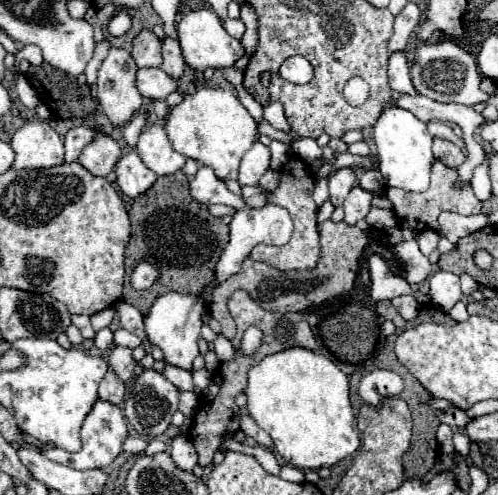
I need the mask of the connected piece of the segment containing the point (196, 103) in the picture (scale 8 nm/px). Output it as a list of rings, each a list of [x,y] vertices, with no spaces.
[[[201,85],[195,93],[185,93],[181,103],[169,109],[165,133],[177,153],[213,167],[219,179],[237,179],[239,161],[255,141],[257,123],[233,91]]]

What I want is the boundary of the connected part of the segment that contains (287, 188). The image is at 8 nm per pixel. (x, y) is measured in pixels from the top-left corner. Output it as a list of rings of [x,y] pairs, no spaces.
[[[293,157],[281,173],[281,185],[279,189],[275,189],[269,197],[271,203],[281,205],[285,209],[289,209],[291,217],[293,217],[293,225],[295,225],[295,233],[291,237],[291,241],[287,245],[275,247],[275,245],[257,245],[251,251],[251,257],[255,261],[261,263],[271,263],[271,267],[279,269],[279,271],[291,271],[291,269],[315,269],[319,257],[321,257],[321,245],[319,245],[319,233],[317,233],[317,205],[311,197],[313,193],[313,175],[309,171],[309,167],[299,159]]]

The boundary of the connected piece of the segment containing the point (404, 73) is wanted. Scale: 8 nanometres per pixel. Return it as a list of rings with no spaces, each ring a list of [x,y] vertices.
[[[393,53],[389,57],[389,85],[393,91],[397,93],[407,93],[407,95],[415,95],[415,87],[411,85],[411,77],[409,77],[409,63],[405,53]]]

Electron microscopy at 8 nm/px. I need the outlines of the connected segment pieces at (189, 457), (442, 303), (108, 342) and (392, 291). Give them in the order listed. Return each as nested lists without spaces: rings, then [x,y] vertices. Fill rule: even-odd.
[[[187,435],[175,437],[171,441],[169,453],[171,453],[175,465],[181,467],[183,471],[193,471],[193,467],[197,465],[197,453],[195,453],[195,447],[191,445],[191,439]]]
[[[447,271],[433,273],[429,279],[429,295],[431,295],[433,305],[437,305],[443,311],[449,311],[463,297],[459,277]]]
[[[105,327],[105,329],[97,331],[97,335],[95,335],[93,343],[95,343],[95,347],[97,347],[97,349],[101,349],[101,351],[111,349],[111,345],[113,345],[113,333],[111,333],[111,329],[109,329],[109,327]]]
[[[373,255],[369,259],[369,271],[371,271],[371,297],[375,301],[411,293],[411,285],[399,273],[395,273],[389,267],[389,263],[379,255]]]

